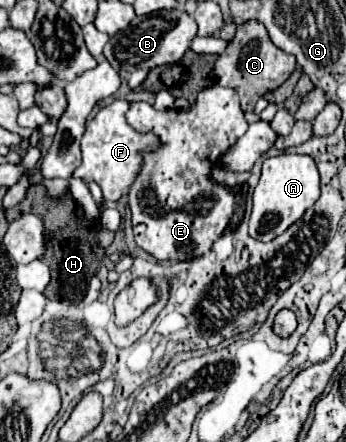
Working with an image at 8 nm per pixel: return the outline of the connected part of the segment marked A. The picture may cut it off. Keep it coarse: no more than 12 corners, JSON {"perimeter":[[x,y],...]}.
{"perimeter":[[311,156],[263,162],[249,236],[269,242],[319,198]]}

